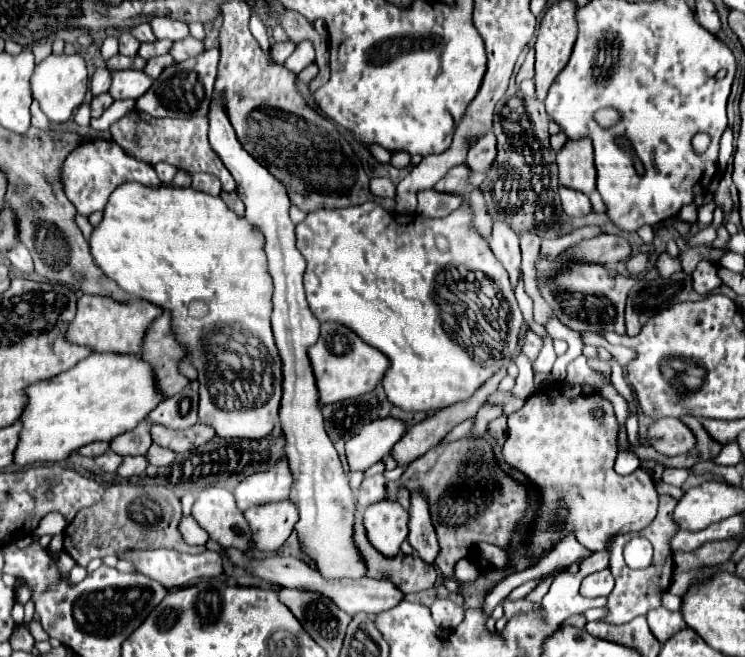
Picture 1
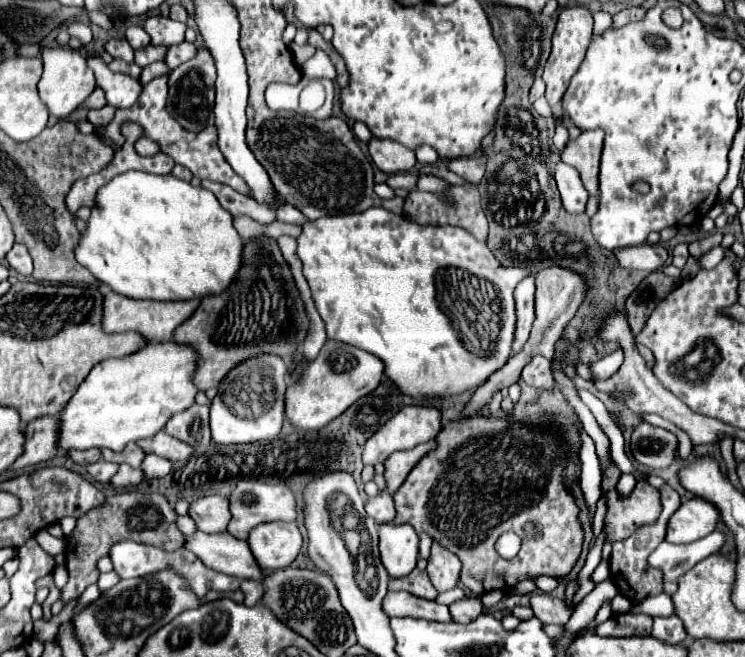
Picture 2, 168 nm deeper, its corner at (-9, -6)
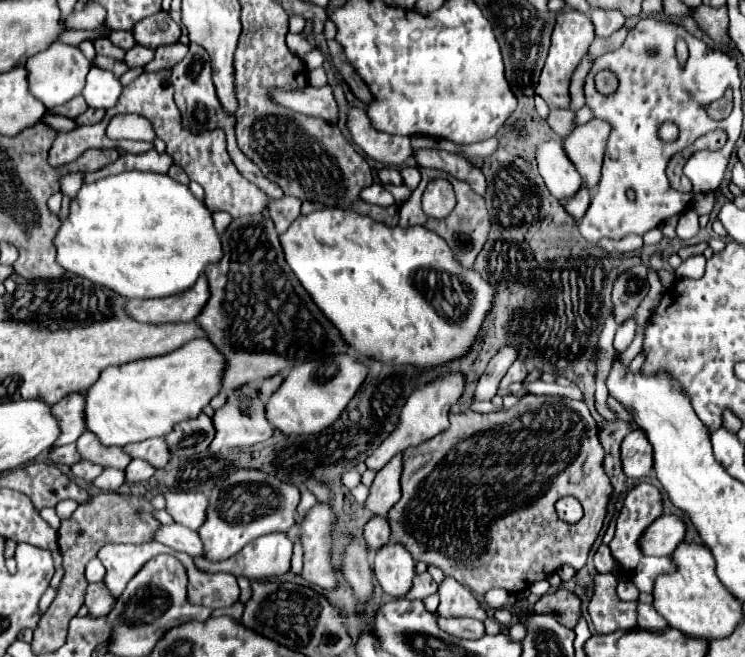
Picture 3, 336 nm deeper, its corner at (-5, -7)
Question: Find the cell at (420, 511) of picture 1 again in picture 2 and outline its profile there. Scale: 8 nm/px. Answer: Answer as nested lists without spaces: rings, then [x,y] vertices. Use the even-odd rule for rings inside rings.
[[[433,541],[431,555],[427,559],[427,573],[433,585],[439,591],[453,589],[459,581],[459,571],[461,571],[459,557],[455,553],[449,553],[439,541]]]

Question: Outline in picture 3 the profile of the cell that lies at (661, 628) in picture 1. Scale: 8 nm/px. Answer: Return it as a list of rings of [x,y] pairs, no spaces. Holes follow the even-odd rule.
[[[643,602],[637,604],[637,624],[645,630],[663,630],[667,626],[665,618],[659,616],[651,604]]]

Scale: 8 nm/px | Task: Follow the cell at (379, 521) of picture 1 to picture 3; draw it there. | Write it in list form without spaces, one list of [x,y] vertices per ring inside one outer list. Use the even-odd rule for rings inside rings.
[[[389,542],[379,550],[373,558],[373,570],[375,578],[381,586],[381,590],[393,598],[403,598],[411,586],[415,576],[415,560],[403,546]]]

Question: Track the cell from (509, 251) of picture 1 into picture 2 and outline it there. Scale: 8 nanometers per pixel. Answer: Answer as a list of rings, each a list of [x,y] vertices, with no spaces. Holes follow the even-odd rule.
[[[529,275],[523,281],[519,281],[515,289],[515,305],[517,305],[517,331],[515,331],[515,351],[517,353],[523,343],[529,337],[531,323],[535,317],[533,305],[535,305],[535,277]]]

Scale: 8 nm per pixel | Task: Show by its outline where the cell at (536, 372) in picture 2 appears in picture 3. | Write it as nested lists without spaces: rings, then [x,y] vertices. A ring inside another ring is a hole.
[[[513,362],[511,368],[509,368],[509,372],[501,380],[501,388],[509,388],[511,384],[523,382],[525,378],[527,378],[527,368],[523,366],[523,362]]]

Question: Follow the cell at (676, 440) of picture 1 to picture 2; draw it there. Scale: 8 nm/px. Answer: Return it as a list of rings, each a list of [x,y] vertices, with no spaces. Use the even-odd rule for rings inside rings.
[[[639,423],[631,437],[631,453],[643,467],[669,467],[677,457],[677,435],[649,423]]]

